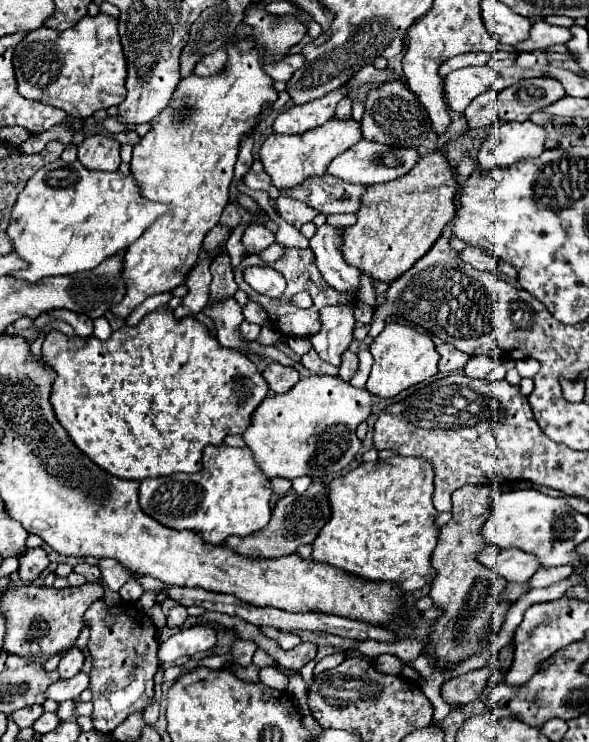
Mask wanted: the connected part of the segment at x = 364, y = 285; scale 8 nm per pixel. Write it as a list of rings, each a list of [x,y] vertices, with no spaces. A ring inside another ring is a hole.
[[[363,272],[360,273],[361,277],[361,288],[358,293],[358,300],[372,306],[377,307],[376,293],[373,287],[373,280],[365,275]]]

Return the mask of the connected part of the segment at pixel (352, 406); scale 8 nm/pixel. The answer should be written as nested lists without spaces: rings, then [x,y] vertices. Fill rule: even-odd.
[[[309,376],[301,378],[297,386],[285,394],[267,396],[253,412],[251,424],[241,436],[245,446],[253,452],[255,464],[269,480],[311,476],[313,480],[321,478],[327,482],[359,452],[361,440],[355,436],[355,428],[367,420],[369,412],[371,394],[367,390],[351,388],[337,376]]]

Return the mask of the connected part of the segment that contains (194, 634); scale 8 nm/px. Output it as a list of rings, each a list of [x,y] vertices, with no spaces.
[[[191,626],[173,634],[169,640],[159,644],[161,664],[175,662],[179,658],[189,658],[197,652],[209,650],[215,646],[215,630],[211,626]]]

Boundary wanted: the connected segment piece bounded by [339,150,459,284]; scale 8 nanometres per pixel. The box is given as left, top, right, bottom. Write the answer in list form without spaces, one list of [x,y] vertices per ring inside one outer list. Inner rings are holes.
[[[441,150],[427,152],[409,174],[393,182],[367,186],[357,210],[357,222],[345,226],[341,232],[343,238],[339,250],[343,252],[343,258],[373,280],[391,284],[441,236],[443,228],[455,216],[457,190],[459,184],[455,182],[455,172]]]

